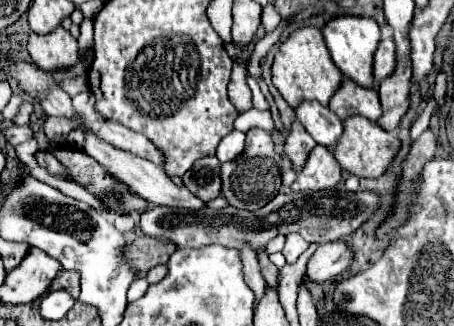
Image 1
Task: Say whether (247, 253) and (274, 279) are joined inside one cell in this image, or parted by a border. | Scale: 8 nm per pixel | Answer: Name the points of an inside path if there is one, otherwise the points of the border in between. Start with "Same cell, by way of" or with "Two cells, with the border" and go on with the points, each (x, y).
Two cells, with the border (257, 255), (261, 266), (262, 276), (264, 276), (264, 278), (266, 279), (266, 282), (269, 284), (269, 287)

